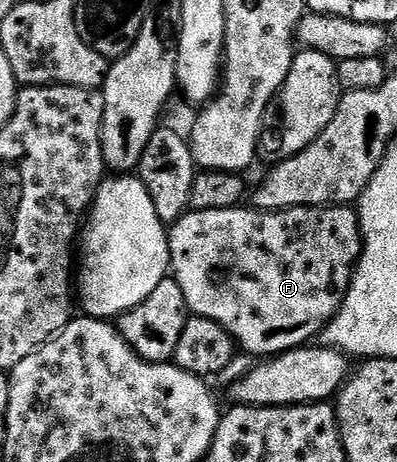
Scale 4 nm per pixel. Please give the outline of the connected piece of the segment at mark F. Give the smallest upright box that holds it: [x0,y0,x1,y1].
[168,205,361,359]

